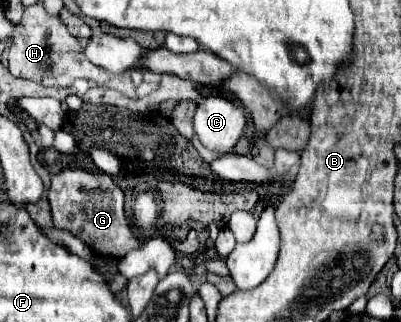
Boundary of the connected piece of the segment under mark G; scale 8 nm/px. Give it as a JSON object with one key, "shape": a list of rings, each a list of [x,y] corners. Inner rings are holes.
{"shape":[[[75,169],[61,171],[51,177],[49,189],[49,205],[53,211],[53,223],[59,229],[71,231],[75,237],[83,239],[95,253],[111,255],[115,259],[123,257],[127,251],[137,249],[141,243],[131,233],[123,211],[123,191],[111,181],[111,177],[103,172],[90,173]],[[95,193],[109,193],[105,199],[97,199]]]}

